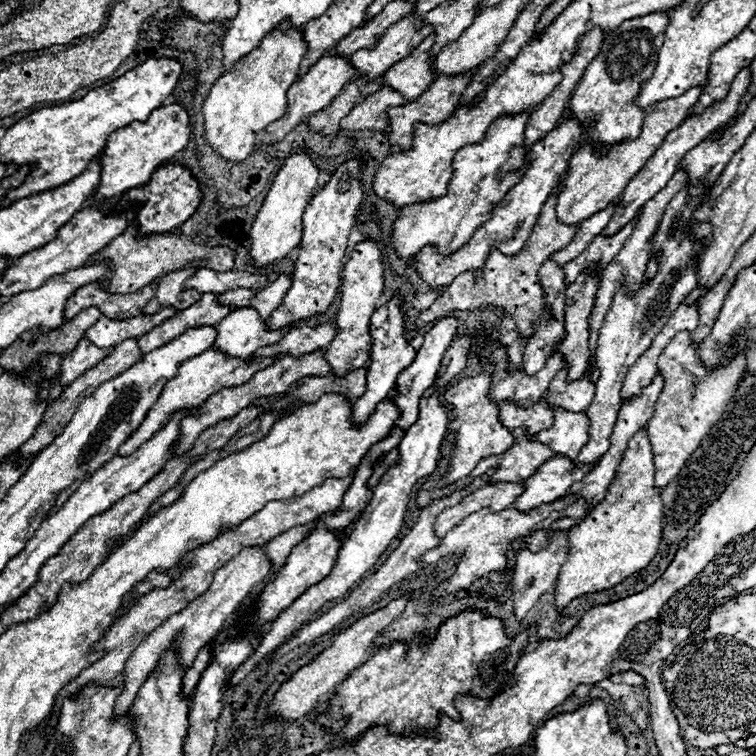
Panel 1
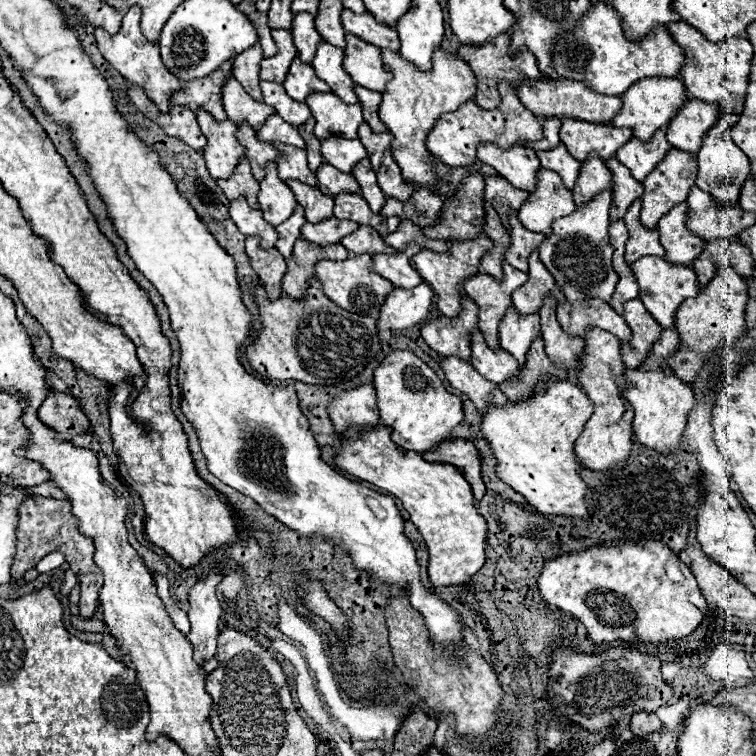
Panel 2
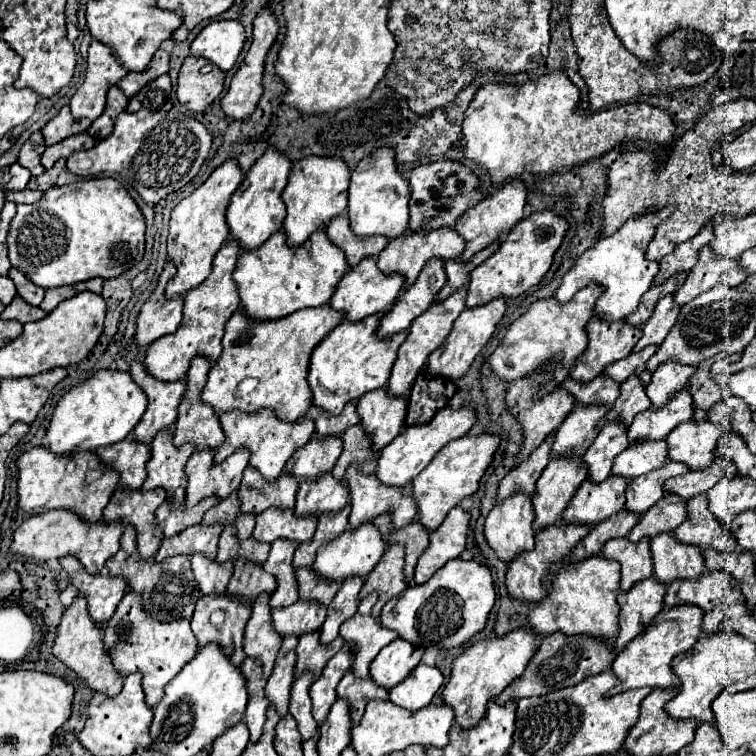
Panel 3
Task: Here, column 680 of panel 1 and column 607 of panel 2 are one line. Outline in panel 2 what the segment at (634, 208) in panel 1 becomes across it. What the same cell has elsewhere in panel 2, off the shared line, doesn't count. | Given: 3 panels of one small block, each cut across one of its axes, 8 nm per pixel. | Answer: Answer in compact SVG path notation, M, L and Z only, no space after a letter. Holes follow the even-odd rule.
M572 118L560 120L560 140L580 162L584 162L592 150L596 150L602 160L614 158L616 150L632 138L632 130L616 130L614 126L596 126L596 122L576 122Z

